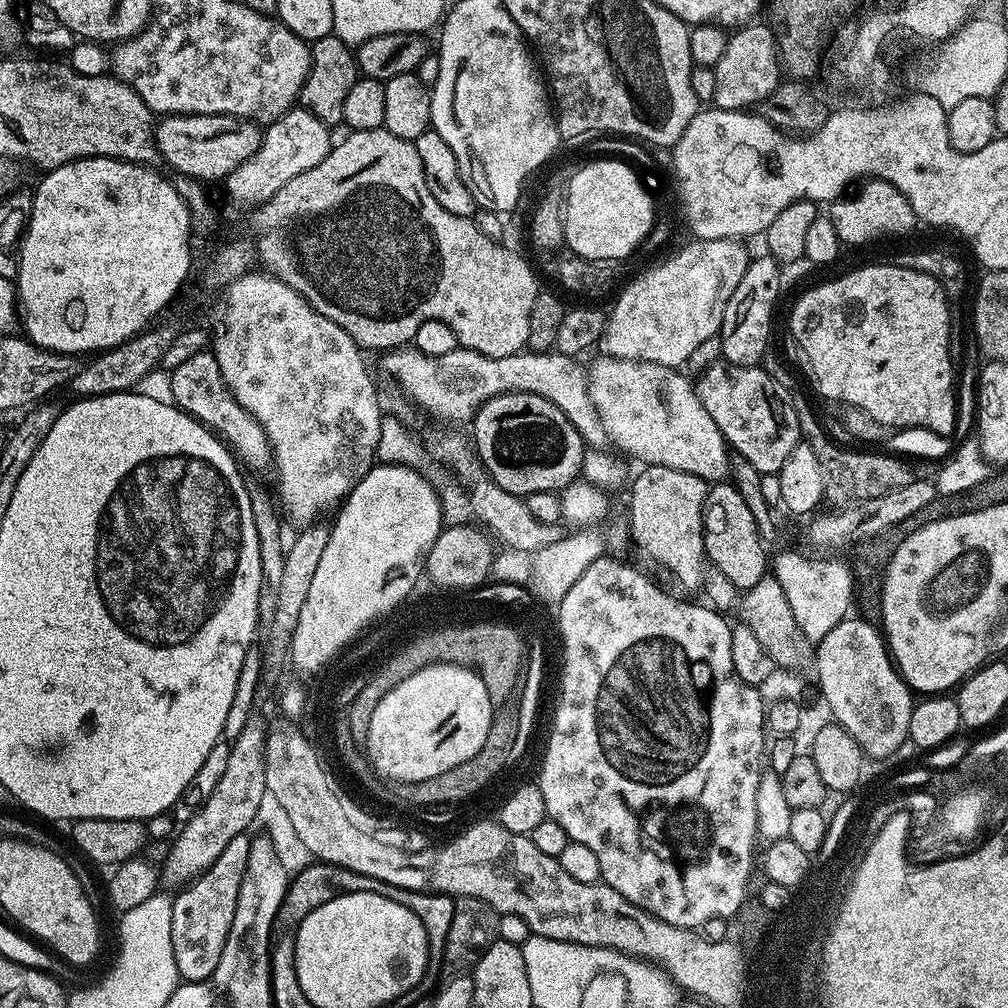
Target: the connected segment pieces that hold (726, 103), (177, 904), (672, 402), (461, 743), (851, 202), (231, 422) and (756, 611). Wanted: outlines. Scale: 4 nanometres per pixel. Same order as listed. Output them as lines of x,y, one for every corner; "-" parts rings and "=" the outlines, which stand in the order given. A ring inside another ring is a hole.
749,22
737,27
728,37
722,58
718,58
715,67
714,101
717,108
748,110
753,106
759,106
782,82
782,65
776,47
776,34
767,23
756,23
=
247,835
230,838
229,844
222,849
222,854
218,854
218,858
214,858
212,865
187,887
175,893
170,918
170,942
174,942
174,962
180,971
181,981
199,982
214,974
226,946
226,934
230,934
230,926
234,922
234,906
238,906
238,890
246,874
246,858
250,854
251,845
=
607,354
601,357
601,360
593,362
592,368
590,364
587,369
588,394
604,427
605,437
610,444
612,440
613,449
621,448
621,450
616,450
623,453
625,457
633,456
634,459
641,460
641,465
670,466
674,470
701,476
706,482
720,482
729,475
730,452
725,438
718,430
718,426
714,426
714,418
706,414
706,406
702,406
693,381
688,381
689,377
683,371
667,368
654,362
627,360
=
432,668
418,670
405,681
394,686
383,702
378,702
376,717
370,718
370,754
376,756
379,768
384,768
390,776
404,776
403,785
408,780
420,780
420,776
432,776
464,756
472,756
484,740
484,728
488,728
488,696
480,688
480,679
468,676
461,668
=
869,179
859,185
857,196
849,195
841,198
827,209
826,215
834,222
834,230
838,230
841,245
872,244
875,240
884,240
887,236
904,236
918,224
910,202
890,182
=
205,350
194,354
194,358
186,358
182,366
178,366
170,373
170,380
172,380
171,403
181,412
187,412
206,428
213,430
238,456
240,454
239,459
241,461
244,459
250,467
269,467
270,449
264,439
264,433
261,432
254,417
229,394
211,351
=
766,574
741,596
744,597
740,600
739,623
750,626
750,630
754,630
754,638
762,642
762,650
770,654
777,669
789,668
792,672
800,672
803,668
811,669
814,664
813,641
802,634
794,618
794,610
790,610
790,602
786,602
786,590
782,590
775,575

